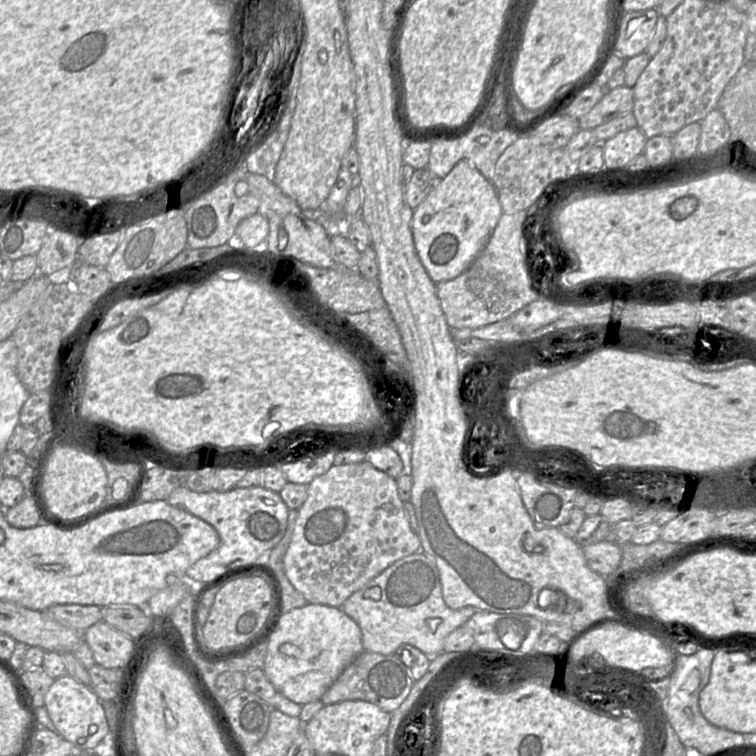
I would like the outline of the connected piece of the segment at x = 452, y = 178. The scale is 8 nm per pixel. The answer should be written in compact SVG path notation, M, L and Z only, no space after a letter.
M468 159L460 160L444 178L437 179L436 186L413 210L412 217L415 250L431 281L439 285L440 281L454 279L466 271L483 251L502 214L503 210L493 183Z

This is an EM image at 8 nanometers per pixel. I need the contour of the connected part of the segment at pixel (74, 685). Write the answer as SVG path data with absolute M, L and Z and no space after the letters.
M63 675L54 680L45 694L44 706L54 725L54 730L81 749L95 748L109 733L102 702L89 687L69 675Z

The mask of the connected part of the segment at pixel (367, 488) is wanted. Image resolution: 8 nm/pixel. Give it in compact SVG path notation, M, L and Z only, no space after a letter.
M367 461L333 465L307 485L307 499L298 510L291 542L283 557L284 572L308 603L341 607L355 591L397 560L421 550L419 533L413 533L398 496L396 479Z

